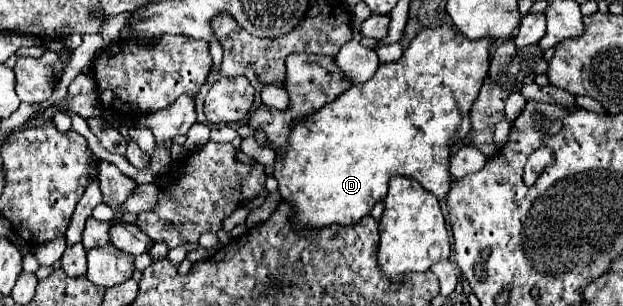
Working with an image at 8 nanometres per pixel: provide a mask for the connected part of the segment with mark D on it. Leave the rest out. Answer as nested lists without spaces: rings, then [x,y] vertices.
[[[446,25],[426,29],[410,41],[400,61],[380,65],[372,79],[350,87],[334,103],[326,103],[308,119],[300,121],[288,137],[288,149],[280,149],[274,165],[282,201],[292,207],[292,229],[302,235],[310,229],[358,223],[386,197],[388,181],[396,175],[416,179],[424,189],[442,199],[450,189],[450,145],[470,131],[468,113],[488,73],[488,49],[488,39],[468,41],[462,33]]]

